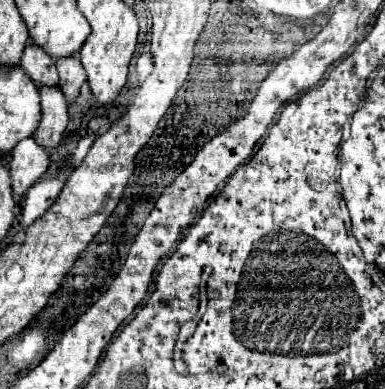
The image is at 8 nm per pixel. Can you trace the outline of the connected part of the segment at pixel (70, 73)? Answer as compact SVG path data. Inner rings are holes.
M61 58L57 60L57 72L59 72L59 90L71 104L79 96L81 84L85 82L85 70L79 58Z

